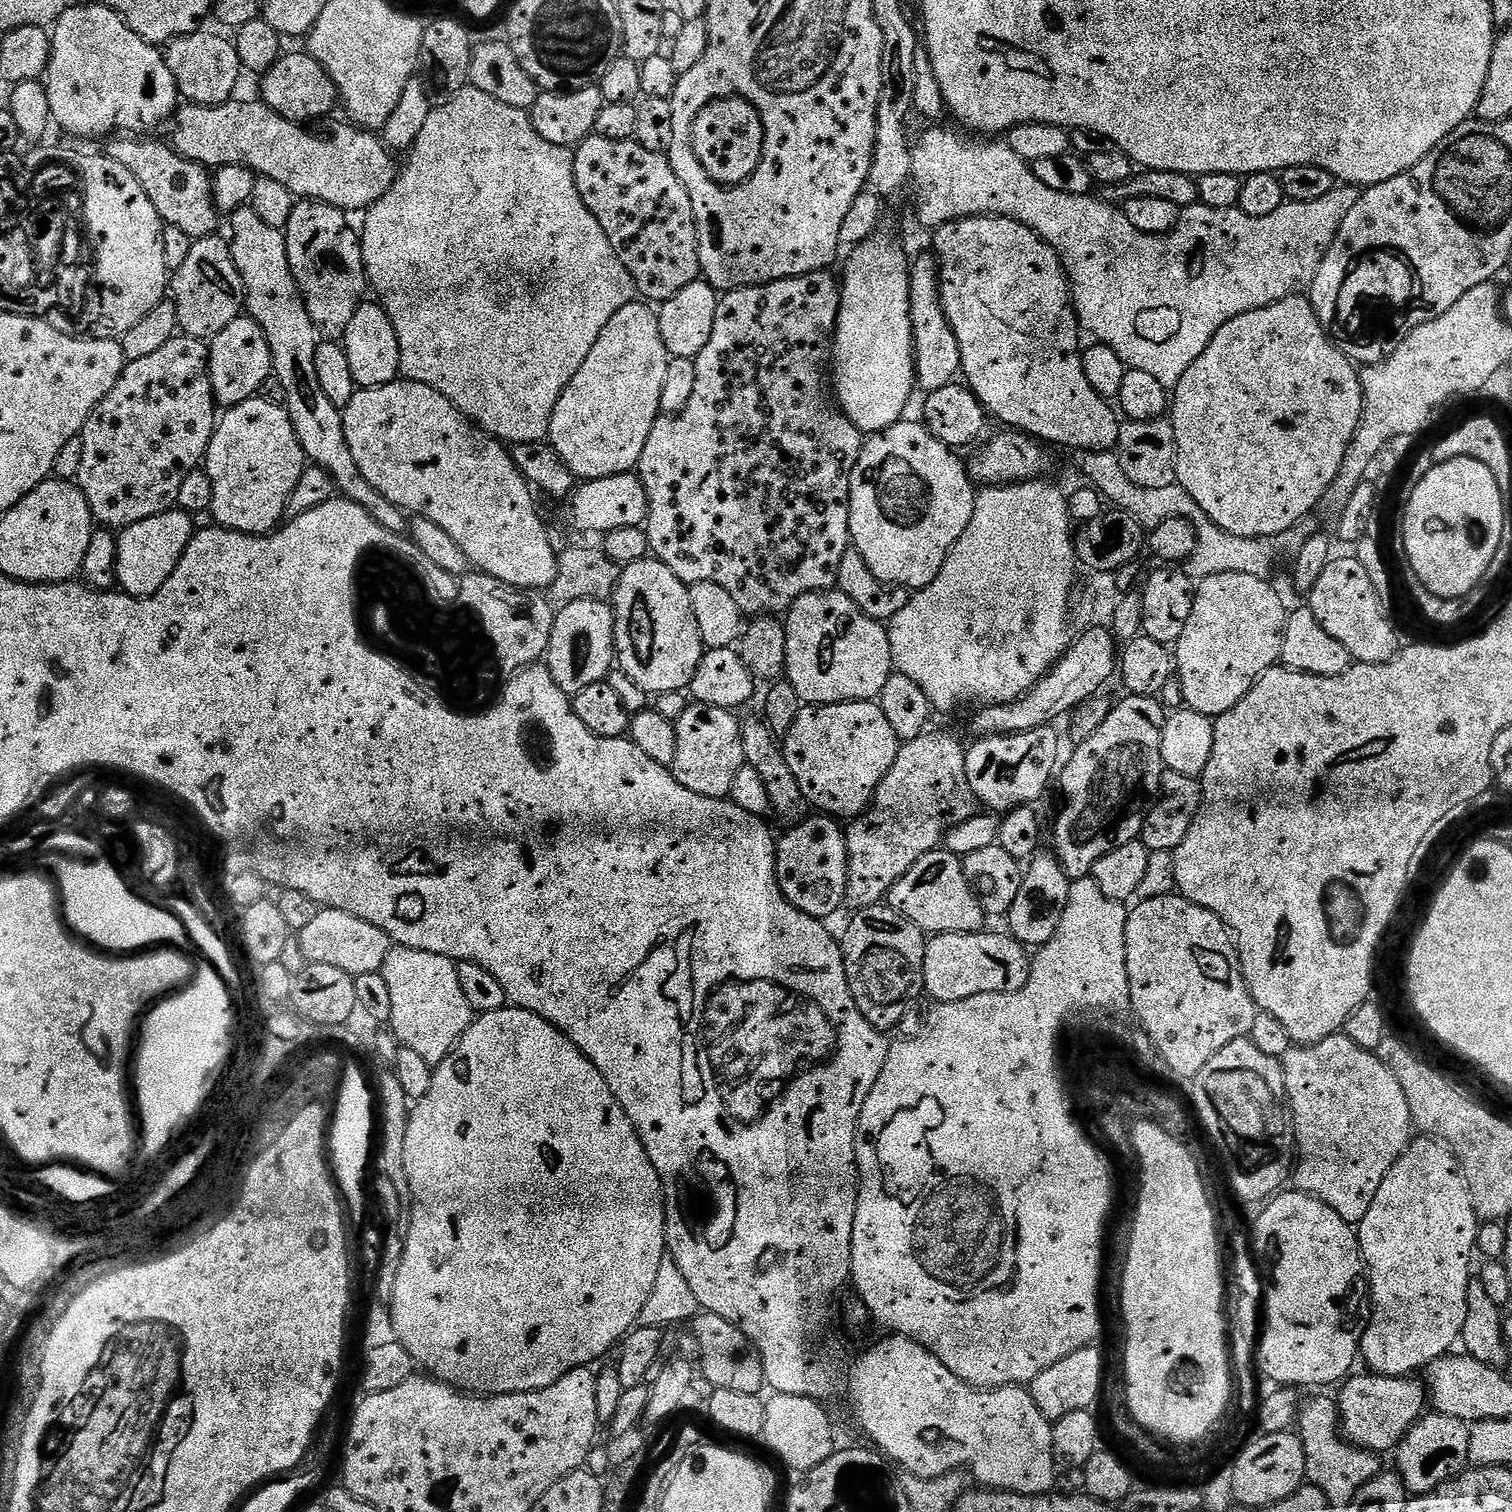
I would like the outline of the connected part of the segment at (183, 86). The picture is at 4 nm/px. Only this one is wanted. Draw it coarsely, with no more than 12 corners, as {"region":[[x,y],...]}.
{"region":[[207,30],[167,44],[164,60],[187,103],[233,99],[235,43]]}

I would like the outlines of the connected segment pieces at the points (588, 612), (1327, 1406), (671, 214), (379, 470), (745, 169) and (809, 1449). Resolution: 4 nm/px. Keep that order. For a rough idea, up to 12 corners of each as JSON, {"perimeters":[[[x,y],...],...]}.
{"perimeters":[[[611,603],[556,612],[546,663],[569,698],[617,663]],[[1316,1394],[1298,1412],[1307,1483],[1347,1506],[1382,1471],[1342,1435],[1340,1405]],[[595,134],[582,202],[645,301],[701,279],[667,155]],[[403,378],[342,409],[374,490],[469,565],[551,589],[558,548],[495,436]],[[743,97],[699,112],[692,144],[725,186],[761,162],[764,123]],[[772,1394],[762,1440],[807,1474],[832,1457],[832,1420],[809,1396]]]}

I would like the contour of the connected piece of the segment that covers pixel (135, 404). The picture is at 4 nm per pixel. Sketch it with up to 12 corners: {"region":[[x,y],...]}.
{"region":[[209,345],[129,360],[79,437],[109,530],[176,504],[216,433]]}

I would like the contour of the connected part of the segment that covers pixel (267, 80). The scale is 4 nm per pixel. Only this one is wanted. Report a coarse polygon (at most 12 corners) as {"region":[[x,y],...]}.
{"region":[[307,51],[263,73],[263,103],[307,125],[337,107],[336,83]]}

